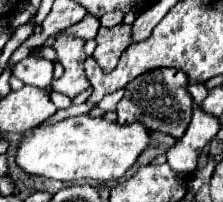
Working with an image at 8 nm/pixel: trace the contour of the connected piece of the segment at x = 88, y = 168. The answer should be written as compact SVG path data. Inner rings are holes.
M80 115L64 119L56 125L36 127L28 131L18 147L16 161L26 173L44 175L66 183L82 179L110 181L120 179L136 163L136 159L148 149L150 135L152 131L140 121L120 125L100 117Z

